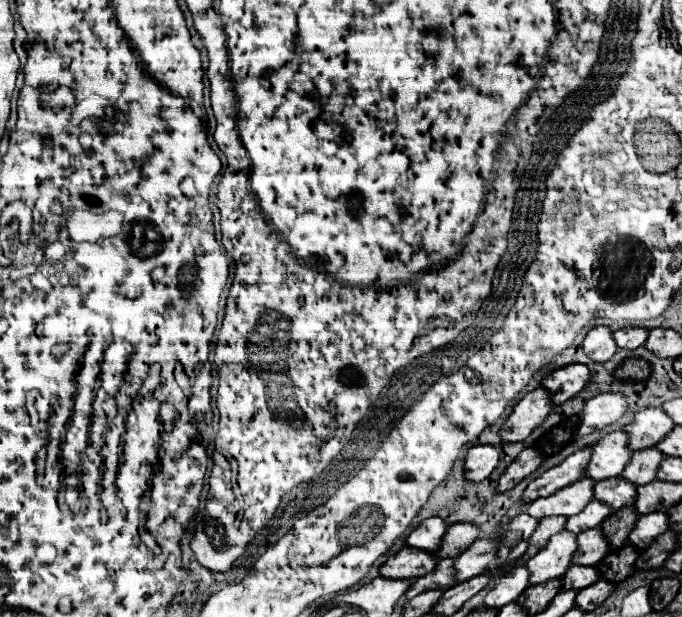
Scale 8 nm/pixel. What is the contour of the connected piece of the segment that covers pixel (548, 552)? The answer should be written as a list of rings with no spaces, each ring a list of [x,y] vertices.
[[[559,532],[551,536],[551,540],[527,562],[529,584],[541,584],[565,574],[571,566],[573,548],[577,546],[577,536],[571,532]]]

